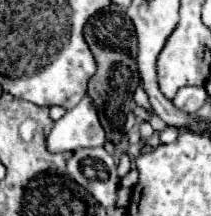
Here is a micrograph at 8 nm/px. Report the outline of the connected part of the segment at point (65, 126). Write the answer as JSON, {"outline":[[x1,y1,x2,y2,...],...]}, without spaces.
{"outline":[[83,96,75,108,67,110,65,116,53,124,45,144,53,154,75,152,87,146,103,146,105,132,99,124,93,100,89,100,89,96]]}

